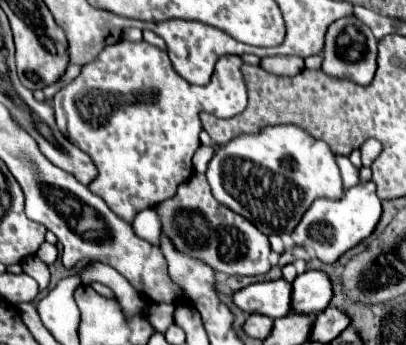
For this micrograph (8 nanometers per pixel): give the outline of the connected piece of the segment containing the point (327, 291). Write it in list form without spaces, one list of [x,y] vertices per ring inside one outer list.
[[[308,270],[292,282],[292,312],[296,314],[318,314],[332,298],[332,286],[324,272]]]

